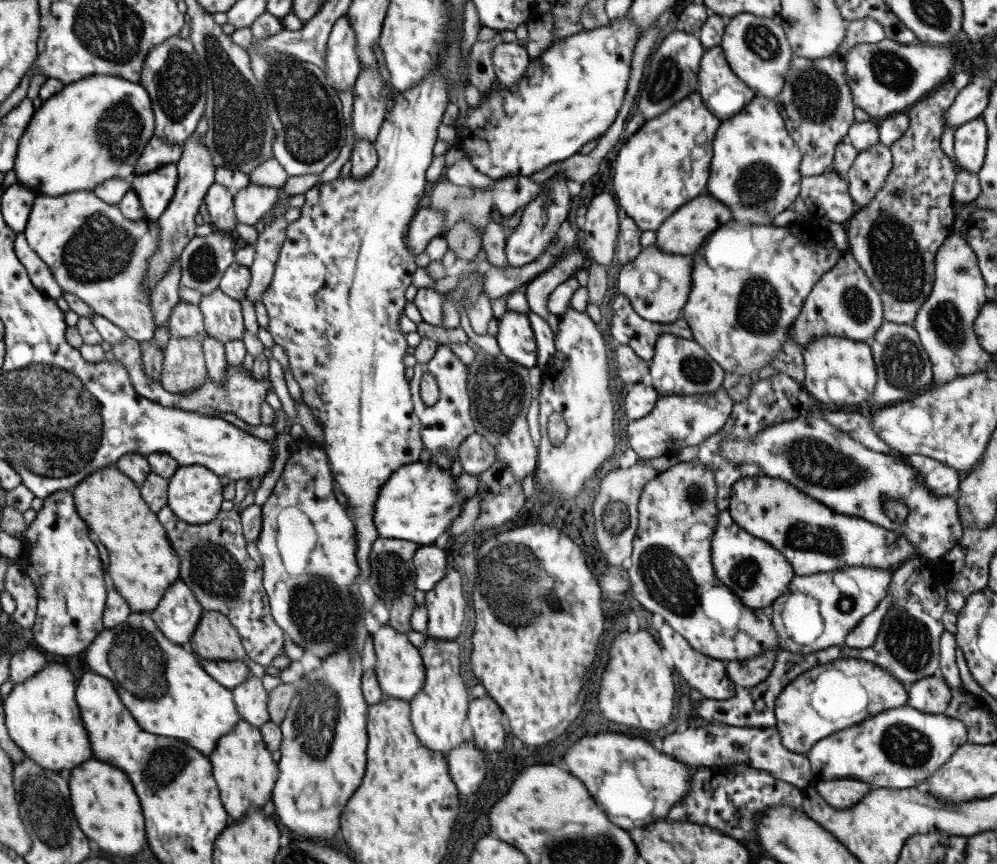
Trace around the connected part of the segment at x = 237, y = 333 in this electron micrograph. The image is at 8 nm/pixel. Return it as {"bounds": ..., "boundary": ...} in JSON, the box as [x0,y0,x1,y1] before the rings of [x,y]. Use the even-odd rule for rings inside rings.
{"bounds":[199,288,244,342],"boundary":[[[215,288],[200,298],[199,310],[203,315],[204,331],[223,342],[241,339],[244,328],[239,301]]]}

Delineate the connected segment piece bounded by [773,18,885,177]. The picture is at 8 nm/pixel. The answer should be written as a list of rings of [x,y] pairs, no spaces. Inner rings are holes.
[[[853,20],[844,26],[845,34],[834,53],[825,58],[794,56],[790,60],[781,92],[773,98],[787,134],[793,139],[801,154],[800,176],[817,176],[830,169],[835,147],[845,141],[848,128],[854,122],[854,104],[843,74],[846,52],[856,44],[875,44],[885,39],[883,27],[871,20]]]

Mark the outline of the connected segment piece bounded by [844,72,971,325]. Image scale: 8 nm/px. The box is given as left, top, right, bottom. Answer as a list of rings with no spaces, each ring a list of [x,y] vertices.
[[[966,72],[952,73],[947,80],[935,88],[929,97],[924,97],[905,111],[907,130],[901,138],[889,145],[892,167],[879,192],[864,206],[857,206],[844,224],[848,248],[856,263],[869,279],[871,288],[879,295],[882,318],[895,324],[911,324],[917,309],[925,302],[934,281],[934,256],[943,240],[954,232],[955,208],[952,186],[956,174],[953,163],[939,147],[939,136],[944,129],[944,114],[955,95],[965,88],[971,75]]]

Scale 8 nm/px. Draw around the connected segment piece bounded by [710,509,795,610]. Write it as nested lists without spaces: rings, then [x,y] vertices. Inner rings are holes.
[[[727,509],[718,511],[717,518],[710,542],[714,575],[733,595],[740,598],[741,604],[753,609],[767,610],[787,590],[789,581],[794,577],[791,565],[767,542],[737,526]]]

